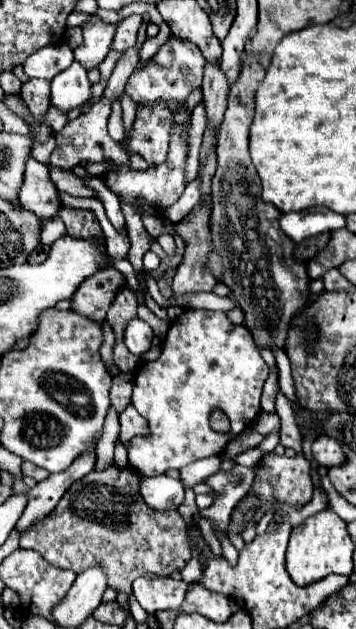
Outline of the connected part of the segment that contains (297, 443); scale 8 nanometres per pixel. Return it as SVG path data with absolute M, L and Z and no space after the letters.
M280 393L278 399L276 399L276 413L280 417L280 441L294 449L296 453L302 453L302 435L300 435L300 429L296 425L296 417L294 417L294 411L288 403L288 399Z

